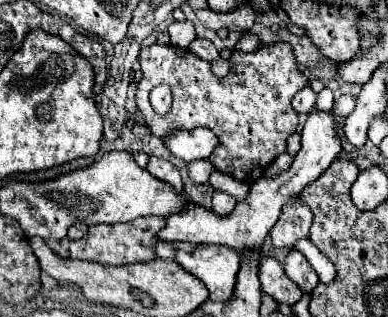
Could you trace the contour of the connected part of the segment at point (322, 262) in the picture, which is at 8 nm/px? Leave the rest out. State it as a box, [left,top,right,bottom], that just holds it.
[295,239,335,283]

